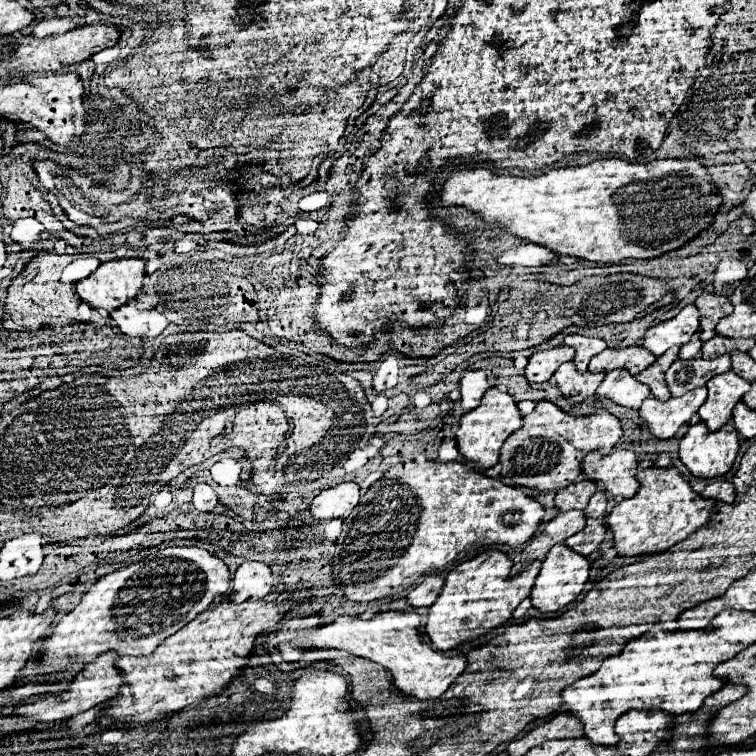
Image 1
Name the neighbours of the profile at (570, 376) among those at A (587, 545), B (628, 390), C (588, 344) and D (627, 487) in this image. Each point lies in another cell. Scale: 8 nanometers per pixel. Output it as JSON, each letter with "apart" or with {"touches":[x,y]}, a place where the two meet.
{"A":"apart","B":{"touches":[599,383]},"C":{"touches":[577,369]},"D":"apart"}

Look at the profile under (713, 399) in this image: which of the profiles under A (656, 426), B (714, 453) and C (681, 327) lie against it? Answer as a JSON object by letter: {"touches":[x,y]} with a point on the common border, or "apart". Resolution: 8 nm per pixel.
{"A":{"touches":[705,399]},"B":{"touches":[713,430]},"C":"apart"}

